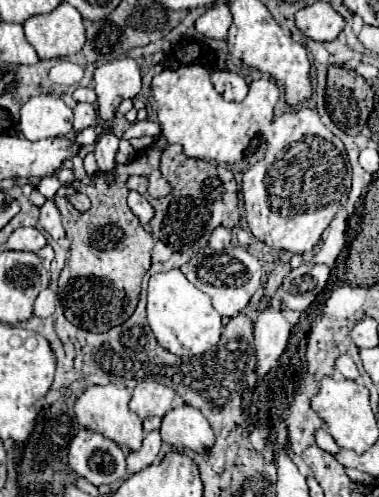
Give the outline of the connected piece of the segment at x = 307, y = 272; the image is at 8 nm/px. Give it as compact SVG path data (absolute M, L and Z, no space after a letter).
M306 263L298 269L292 269L284 279L282 285L276 293L280 299L280 305L290 311L306 311L318 293L324 289L326 281L330 275L330 267L326 265L316 265L316 263Z

